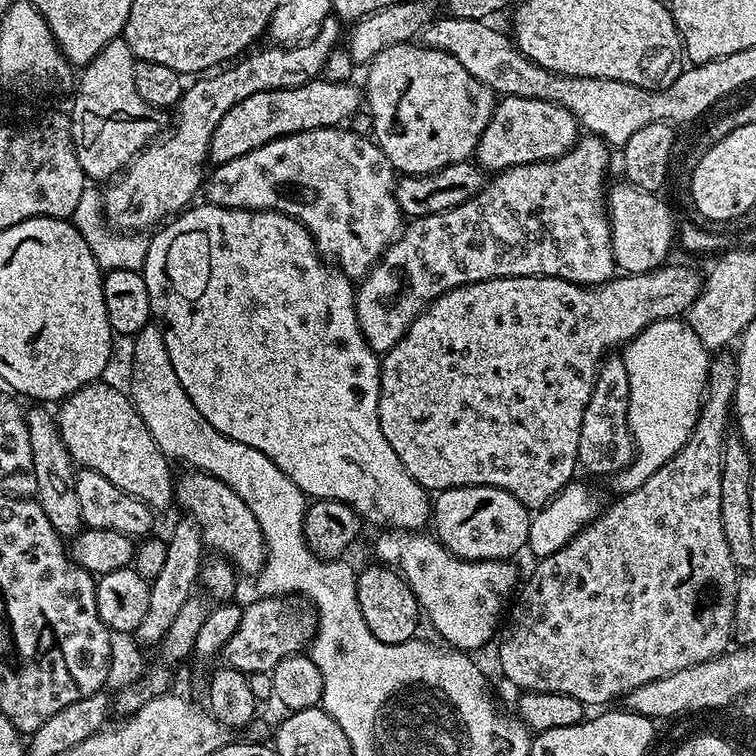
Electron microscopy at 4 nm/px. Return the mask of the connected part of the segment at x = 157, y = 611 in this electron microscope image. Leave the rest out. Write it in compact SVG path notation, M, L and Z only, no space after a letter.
M191 522L180 524L173 530L172 536L167 537L166 562L163 569L158 573L158 578L150 581L150 602L146 606L146 615L142 622L138 622L134 633L137 641L141 645L159 645L164 639L166 630L170 630L174 618L178 618L178 613L182 611L182 606L186 606L192 599L192 590L197 588L201 579L201 567L205 563L206 545L201 537L200 529Z

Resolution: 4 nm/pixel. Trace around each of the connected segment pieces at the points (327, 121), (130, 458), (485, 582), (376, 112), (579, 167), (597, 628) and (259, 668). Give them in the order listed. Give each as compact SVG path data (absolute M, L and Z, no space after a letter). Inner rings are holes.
M317 78L290 90L250 94L250 98L242 98L238 106L230 106L222 122L218 122L210 138L209 161L213 165L234 162L234 158L242 158L242 154L250 154L250 150L258 150L258 146L266 146L271 140L306 130L335 128L348 122L344 120L350 119L359 108L361 111L361 89L348 80Z
M104 383L87 384L69 394L65 400L59 401L60 412L57 411L55 417L66 450L80 468L89 468L102 474L102 478L110 478L110 482L114 482L118 490L126 490L126 494L138 497L149 508L159 510L173 507L173 465L168 457L162 454L162 450L158 450L158 442L150 438L150 430L146 430L146 422L142 422L138 410L133 406L131 395L127 391L119 392L118 389Z
M420 530L381 531L376 540L376 556L380 559L377 561L393 570L398 569L420 603L427 623L428 620L432 623L433 630L445 640L443 643L449 649L475 653L475 648L482 647L492 635L497 635L500 615L503 612L505 615L506 605L517 591L515 563L462 560L444 547L435 535L424 534Z
M420 42L395 44L375 56L366 72L368 81L362 84L362 92L366 97L366 112L368 108L372 115L371 135L397 173L430 174L468 160L475 153L478 138L482 138L482 130L486 130L486 122L490 122L496 108L497 97L485 84L478 82L458 58Z
M584 134L566 154L553 160L523 164L497 171L466 202L438 214L409 219L380 261L356 288L358 326L368 347L377 354L389 352L406 330L442 294L463 284L507 276L553 276L566 282L595 286L617 275L608 221L606 183L609 145L599 136Z
M716 354L711 357L708 365L708 381L704 387L704 399L700 402L700 413L694 422L694 430L690 434L690 438L686 438L686 442L682 446L682 450L678 450L678 454L674 454L674 458L670 458L670 462L666 462L666 466L662 466L654 474L650 474L650 478L646 478L646 482L642 482L642 486L638 486L634 490L623 493L612 505L605 507L600 515L592 520L578 535L575 536L571 542L566 546L562 546L562 550L558 550L554 554L537 559L536 569L532 572L532 577L528 581L523 581L522 587L519 589L518 595L515 597L514 603L510 608L510 616L512 612L512 621L508 625L505 623L502 628L502 635L500 640L500 668L504 671L504 676L513 684L514 687L520 688L524 692L553 692L554 694L566 694L570 698L578 698L584 705L592 706L592 704L604 704L600 706L608 706L611 700L619 701L621 698L627 696L630 690L638 690L638 686L646 686L646 682L654 682L658 678L666 678L670 674L678 674L678 670L686 670L698 666L707 660L713 660L715 656L723 656L725 652L729 651L730 645L734 640L734 629L732 627L732 618L734 606L736 605L736 581L738 579L738 569L735 562L730 558L730 546L726 546L726 534L722 534L722 454L724 453L724 441L729 435L730 417L734 412L734 401L736 398L736 358L735 355L722 356L726 354ZM703 588L712 588L712 600L716 604L708 604L705 608L700 608L700 591Z
M299 595L260 596L253 604L243 605L242 622L234 630L234 638L226 642L222 660L227 667L245 674L271 672L282 658L303 653L316 637L316 614L307 599Z

